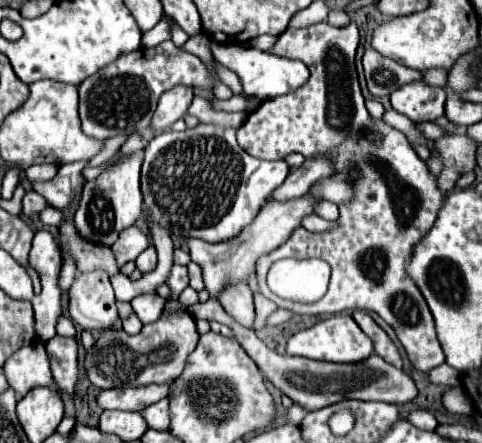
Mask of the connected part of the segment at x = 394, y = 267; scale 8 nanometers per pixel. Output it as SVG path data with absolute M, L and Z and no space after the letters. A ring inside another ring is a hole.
M318 22L318 24L312 24L308 28L298 28L298 30L288 28L278 38L272 52L274 54L292 54L292 58L308 64L312 76L296 92L290 92L286 96L278 96L274 100L264 100L246 118L246 122L238 128L238 144L250 156L262 160L280 160L291 152L300 152L306 158L330 158L336 166L334 174L342 174L342 172L350 170L348 184L354 190L352 200L338 206L340 216L338 216L336 228L330 228L326 232L308 232L306 228L298 226L282 246L278 246L276 250L272 250L266 256L262 256L258 260L258 266L256 266L258 282L260 282L262 294L268 300L272 300L278 308L286 308L294 314L318 316L318 314L336 314L336 312L350 310L350 308L352 310L360 308L360 310L376 312L384 322L388 322L394 328L394 332L396 332L400 344L404 346L412 366L420 372L430 372L444 362L444 352L438 344L436 330L434 330L434 318L432 318L432 314L426 306L426 300L418 292L418 286L414 286L414 282L406 276L406 260L408 260L414 244L418 242L418 238L422 238L430 230L430 226L434 224L444 196L436 186L436 178L430 174L424 160L420 160L416 156L416 150L406 140L406 136L402 132L394 130L392 126L384 124L382 120L374 120L368 114L368 110L364 106L362 92L360 92L360 84L358 84L356 66L354 66L356 48L358 48L358 26L356 26L356 22L350 22L346 28L334 28L328 22ZM368 132L378 134L380 140L376 140L376 142L370 140ZM316 256L322 258L324 262L328 262L330 268L332 268L330 286L328 286L328 292L324 294L322 300L318 300L314 304L298 304L298 302L278 298L276 294L270 292L270 288L266 286L266 274L276 260L280 260L280 258L302 260L302 258L316 258Z

